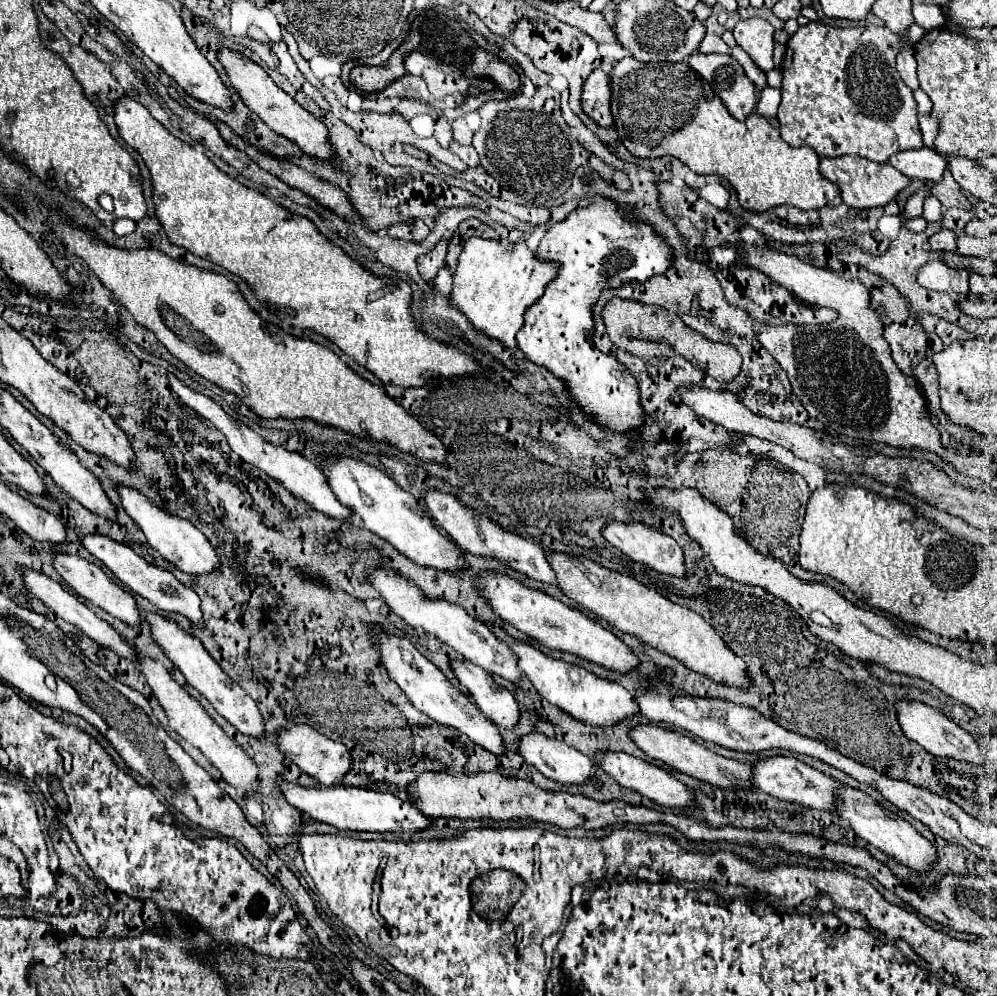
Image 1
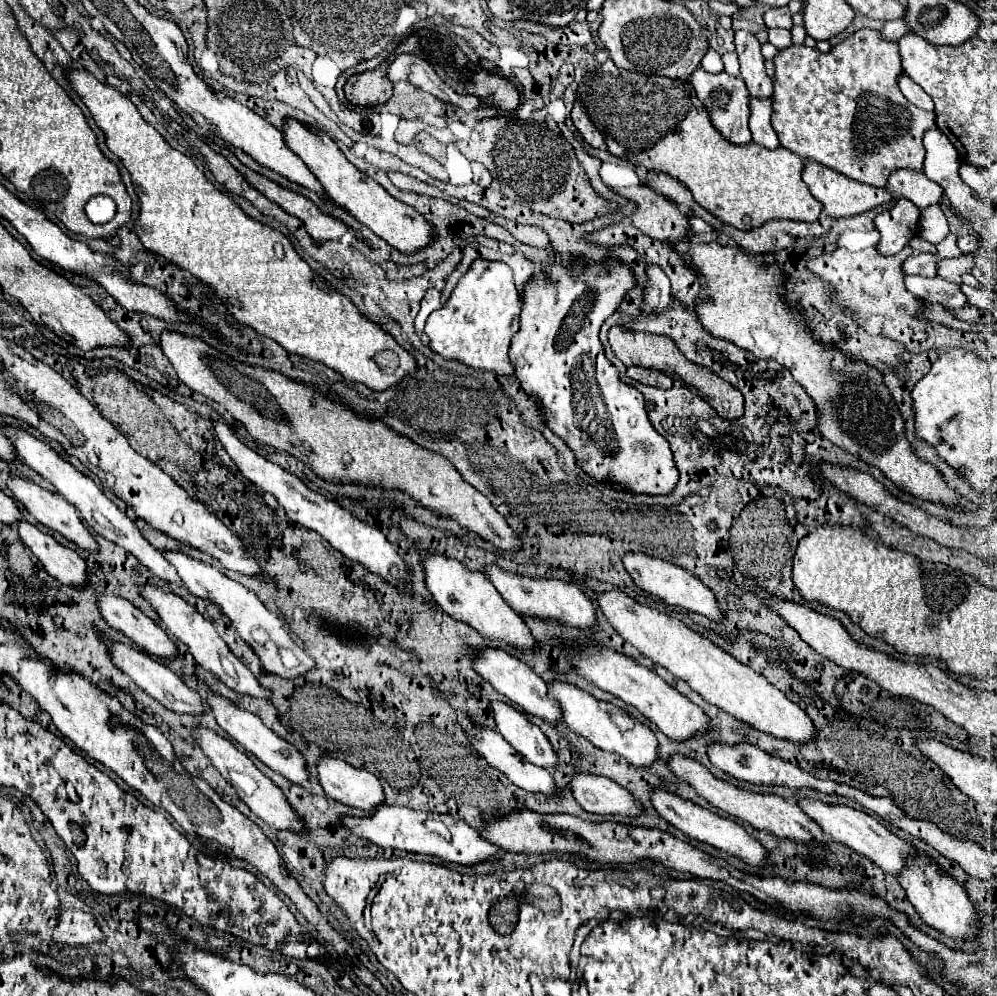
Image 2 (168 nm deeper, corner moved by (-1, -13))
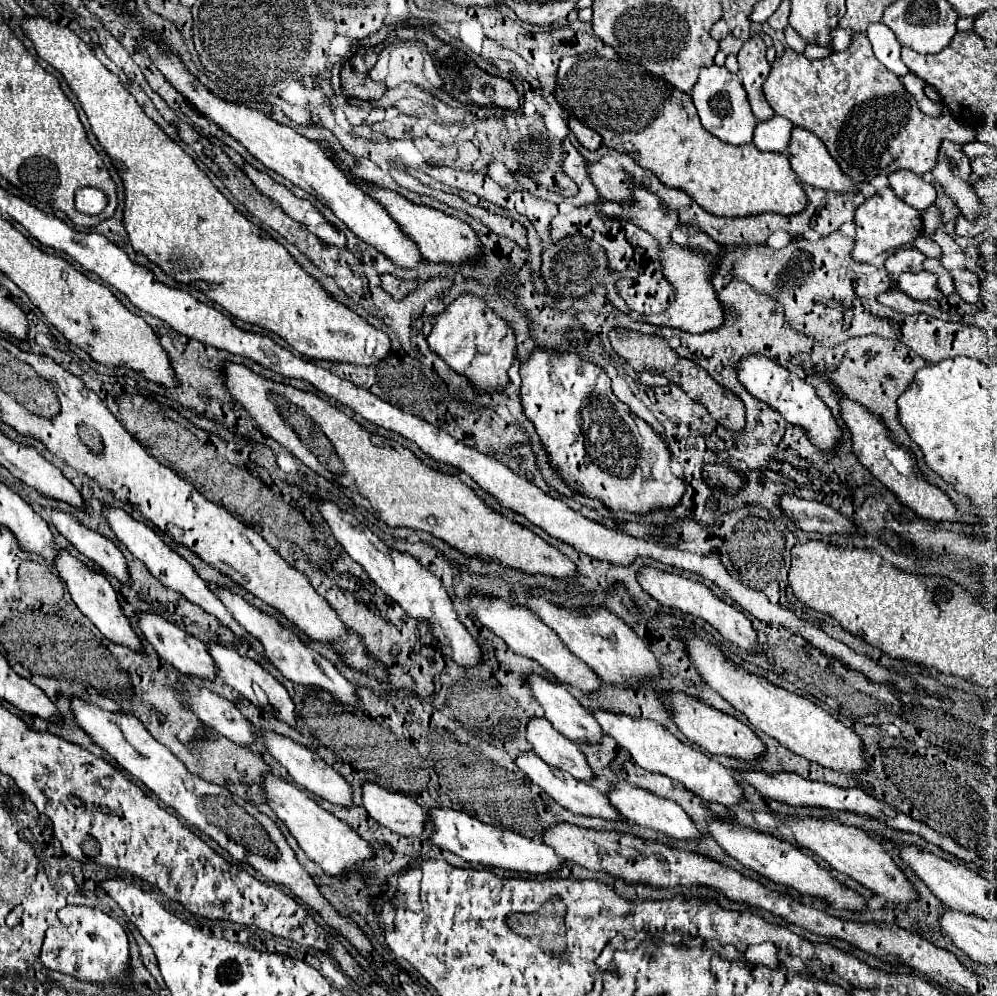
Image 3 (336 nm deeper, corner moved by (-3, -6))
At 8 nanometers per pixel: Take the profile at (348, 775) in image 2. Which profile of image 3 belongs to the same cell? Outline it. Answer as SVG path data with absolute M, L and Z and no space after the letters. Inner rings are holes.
M361 781L361 791L363 807L377 823L405 837L419 837L423 833L425 807L419 807L407 795L387 791L373 781Z

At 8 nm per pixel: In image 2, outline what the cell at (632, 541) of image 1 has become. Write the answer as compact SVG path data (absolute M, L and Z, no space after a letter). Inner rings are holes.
M629 552L625 554L623 558L623 564L627 568L627 572L631 574L635 586L639 586L641 590L653 594L653 596L659 596L665 604L671 604L671 606L679 606L683 610L689 610L689 612L695 612L695 614L701 614L701 616L707 616L709 620L713 622L721 622L727 614L719 608L717 604L717 598L715 594L711 592L711 588L707 588L697 576L693 576L691 572L671 564L671 562L665 562L661 558L653 558L653 556L647 556L643 552Z

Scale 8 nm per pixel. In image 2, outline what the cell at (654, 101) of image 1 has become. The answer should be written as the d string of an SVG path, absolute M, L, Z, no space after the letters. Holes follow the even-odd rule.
M607 60L605 64L585 74L577 88L577 100L585 106L587 116L603 134L607 150L613 156L625 156L637 166L643 164L647 170L665 172L671 178L683 182L699 206L733 228L751 230L769 220L813 222L821 214L821 204L813 198L805 182L801 182L803 160L785 148L765 150L755 142L745 146L733 146L731 142L725 142L725 138L713 130L709 116L705 114L701 100L697 100L689 80L643 76L637 72L621 70L613 64L613 60Z

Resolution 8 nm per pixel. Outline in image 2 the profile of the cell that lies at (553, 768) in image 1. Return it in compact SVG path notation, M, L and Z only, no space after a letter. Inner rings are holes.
M575 774L571 788L575 800L581 802L581 808L591 814L619 814L629 818L645 814L645 806L633 798L629 790L609 778Z

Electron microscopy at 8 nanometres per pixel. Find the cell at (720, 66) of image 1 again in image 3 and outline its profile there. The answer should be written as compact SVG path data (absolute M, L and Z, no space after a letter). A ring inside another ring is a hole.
M705 67L691 91L693 103L701 117L701 125L715 137L731 145L745 145L753 141L753 129L757 119L751 115L751 107L747 107L747 95L743 91L743 83L739 77L731 73L727 67Z

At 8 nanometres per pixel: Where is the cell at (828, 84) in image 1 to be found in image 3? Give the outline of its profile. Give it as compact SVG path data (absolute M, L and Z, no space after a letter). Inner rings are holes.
M855 33L851 45L845 51L831 53L823 59L807 59L803 53L785 47L783 55L777 57L771 65L769 77L763 83L763 93L777 115L789 119L795 127L803 127L815 133L825 143L831 157L839 163L841 171L855 183L871 181L877 175L889 175L897 169L911 169L913 173L923 175L935 167L941 141L975 141L975 131L967 125L961 125L959 121L955 125L955 119L951 115L933 119L921 113L915 97L907 93L901 79L875 59L865 33Z

